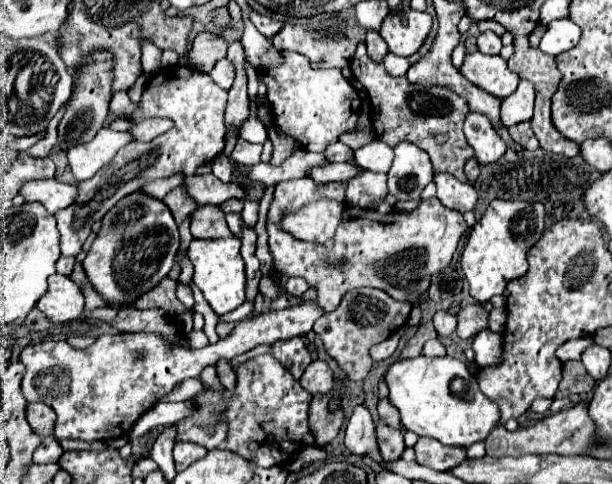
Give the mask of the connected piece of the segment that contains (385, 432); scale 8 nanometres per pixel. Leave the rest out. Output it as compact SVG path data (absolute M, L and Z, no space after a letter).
M379 421L377 423L377 441L379 441L379 449L385 457L385 461L399 461L401 459L401 453L405 450L401 429L393 429L387 423Z

